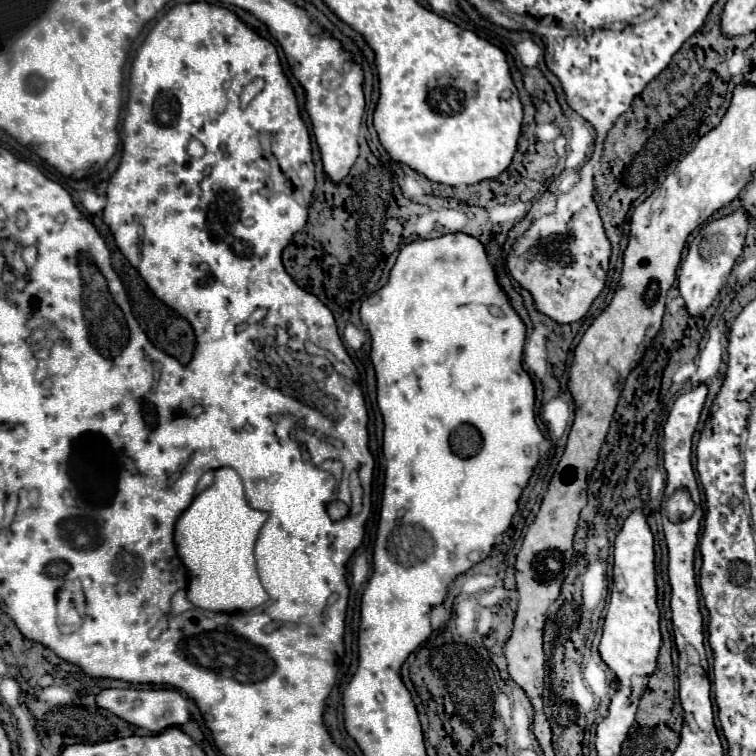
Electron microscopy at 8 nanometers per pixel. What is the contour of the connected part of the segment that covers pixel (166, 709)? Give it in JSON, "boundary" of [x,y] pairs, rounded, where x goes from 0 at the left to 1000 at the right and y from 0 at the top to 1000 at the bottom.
{"boundary":[[[138,911],[127,922],[127,930],[198,970],[212,970],[228,959],[243,959],[251,951],[246,925],[233,911]]]}

